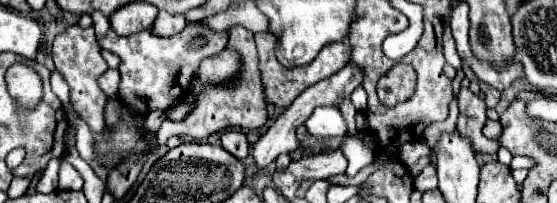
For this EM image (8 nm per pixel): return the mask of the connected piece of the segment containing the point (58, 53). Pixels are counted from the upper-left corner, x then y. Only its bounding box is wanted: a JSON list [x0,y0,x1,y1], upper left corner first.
[52,25,108,133]

